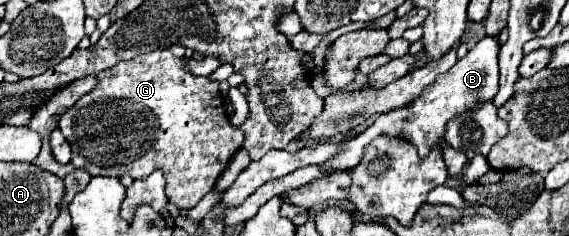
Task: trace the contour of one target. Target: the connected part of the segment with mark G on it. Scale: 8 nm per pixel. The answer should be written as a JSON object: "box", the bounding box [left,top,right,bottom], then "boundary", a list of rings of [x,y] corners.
{"box":[58,49,244,209],"boundary":[[[154,49],[98,73],[96,89],[80,97],[74,107],[62,115],[58,127],[72,147],[72,163],[78,169],[118,179],[124,175],[142,179],[154,169],[162,169],[166,195],[178,209],[192,209],[208,191],[212,191],[218,175],[244,141],[244,133],[234,127],[226,115],[218,83],[208,81],[208,77],[190,75],[182,69],[182,59],[174,57],[170,49]]]}

